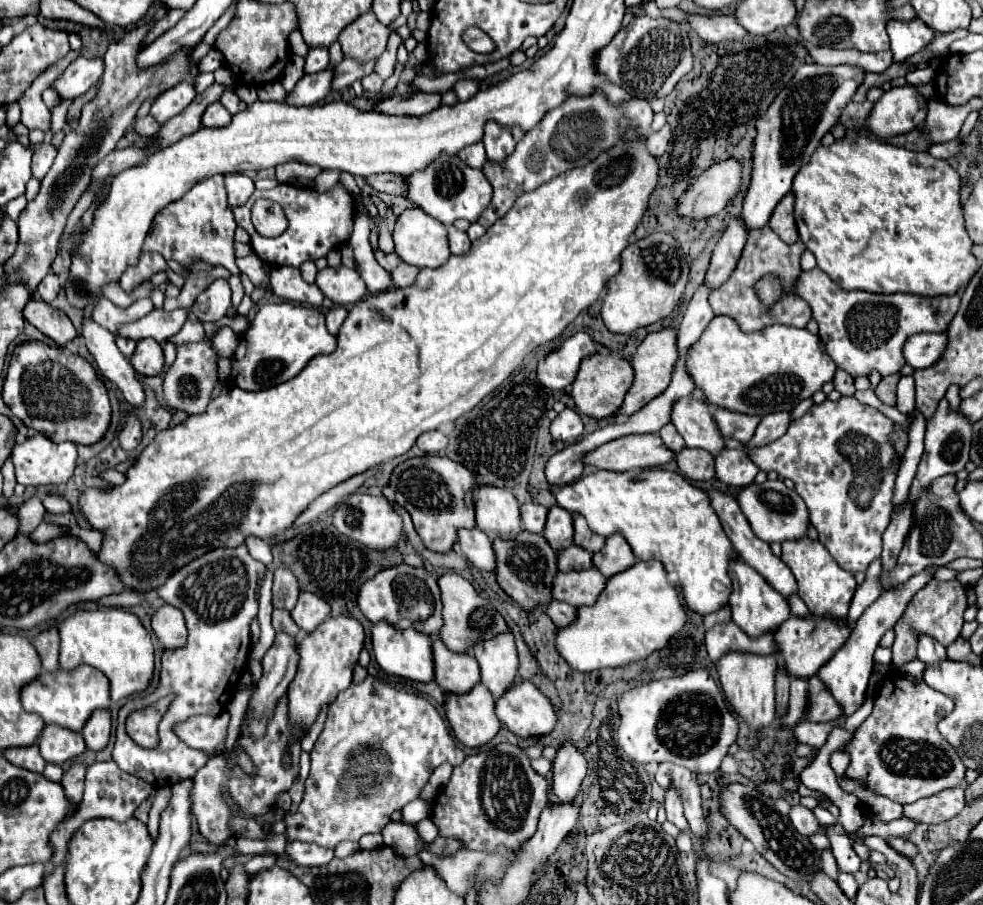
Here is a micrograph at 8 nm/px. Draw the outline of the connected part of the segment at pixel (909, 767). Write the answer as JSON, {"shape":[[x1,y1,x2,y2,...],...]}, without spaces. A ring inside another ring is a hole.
{"shape":[[888,673,882,679,870,717,854,731,854,739,846,747,852,757,846,775,866,779,868,789,890,797,900,805,914,803,922,797,932,797,950,787,958,787,964,783,966,765,956,749,946,743,942,735,938,735,937,729,938,721,953,709,954,702,950,697,926,683,910,681,898,673]]}

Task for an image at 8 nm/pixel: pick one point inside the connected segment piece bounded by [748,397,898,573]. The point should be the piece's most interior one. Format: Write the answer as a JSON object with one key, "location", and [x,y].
{"location":[838,455]}

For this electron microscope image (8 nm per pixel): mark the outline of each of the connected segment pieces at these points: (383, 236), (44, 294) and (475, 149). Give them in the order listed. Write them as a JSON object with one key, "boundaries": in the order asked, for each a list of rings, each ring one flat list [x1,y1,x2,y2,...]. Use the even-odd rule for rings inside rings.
{"boundaries":[[[380,215,377,217,379,222,379,238,378,247,384,253,391,253,395,251,392,234,389,231,386,222]],[[48,273,46,279,42,279,42,283,38,285,38,295,44,303,52,303,56,297,58,297,58,291,60,291,60,279,58,275,54,273]],[[476,141,476,143,460,149,460,151,458,151,458,157,460,157,466,165,482,169,482,165,486,163,486,151,484,151,482,141]]]}

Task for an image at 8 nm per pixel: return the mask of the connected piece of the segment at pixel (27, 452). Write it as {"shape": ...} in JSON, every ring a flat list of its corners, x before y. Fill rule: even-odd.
{"shape":[[36,433,24,443,18,443,12,451,12,461,16,467,16,479,20,485,60,485,66,483,76,467,76,445,74,443,52,443,44,435]]}

